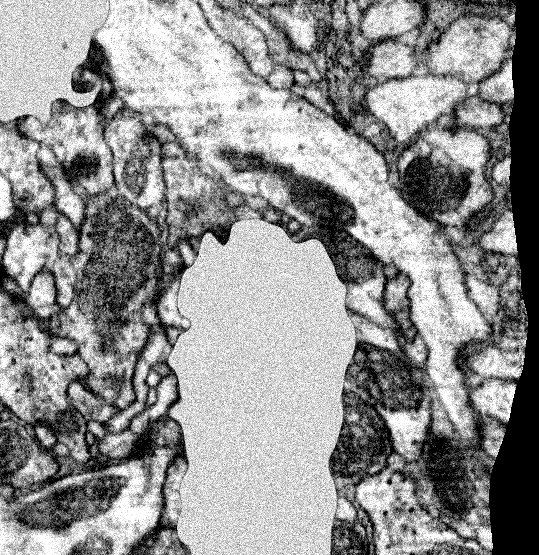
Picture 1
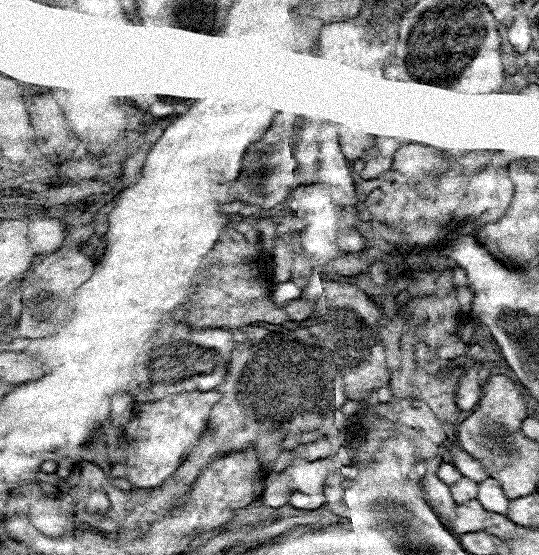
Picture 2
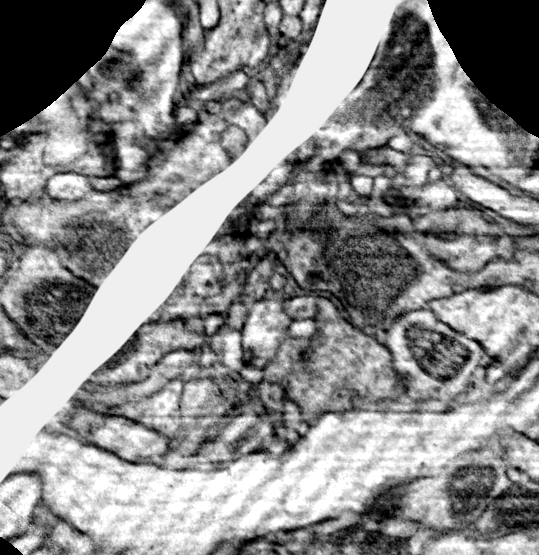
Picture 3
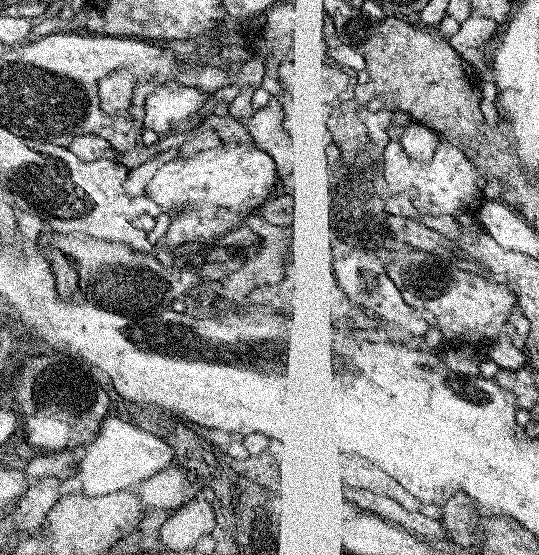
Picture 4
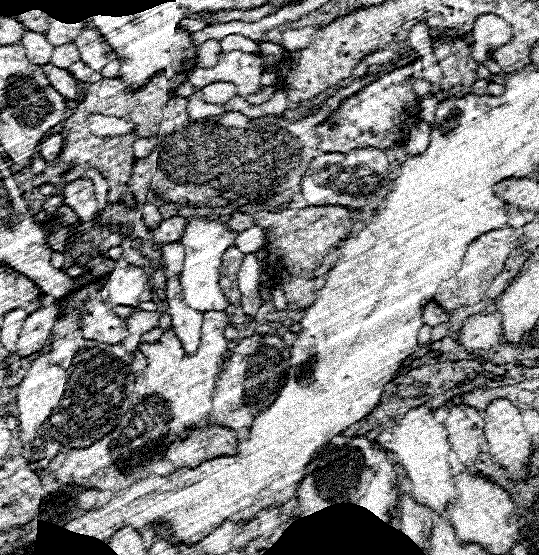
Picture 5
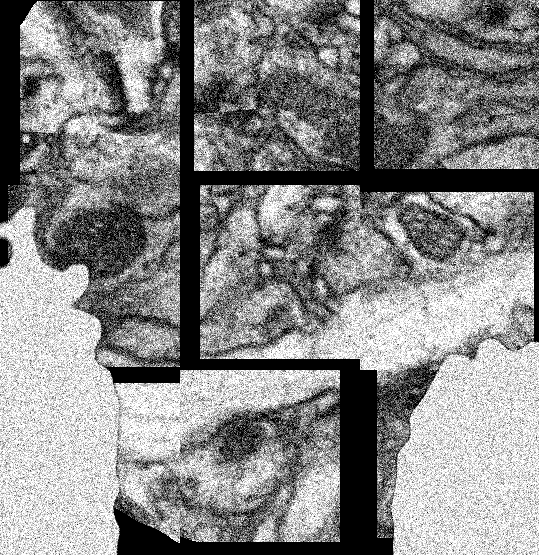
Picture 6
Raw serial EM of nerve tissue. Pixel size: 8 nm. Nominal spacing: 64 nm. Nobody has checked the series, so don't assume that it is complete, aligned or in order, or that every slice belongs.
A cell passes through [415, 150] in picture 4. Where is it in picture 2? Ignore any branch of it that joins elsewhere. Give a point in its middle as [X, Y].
[316, 449]

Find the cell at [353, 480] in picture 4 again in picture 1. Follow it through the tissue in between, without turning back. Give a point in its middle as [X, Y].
[248, 40]

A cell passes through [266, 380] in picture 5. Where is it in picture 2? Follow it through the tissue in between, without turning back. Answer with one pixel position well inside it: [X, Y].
[271, 170]

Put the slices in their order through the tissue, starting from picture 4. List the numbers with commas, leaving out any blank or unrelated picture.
4, 1, 5, 2, 6, 3

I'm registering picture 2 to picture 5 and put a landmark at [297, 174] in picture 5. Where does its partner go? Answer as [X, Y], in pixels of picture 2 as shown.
[242, 361]

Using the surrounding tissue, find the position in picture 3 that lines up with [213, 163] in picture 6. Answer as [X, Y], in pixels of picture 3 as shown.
[209, 285]

